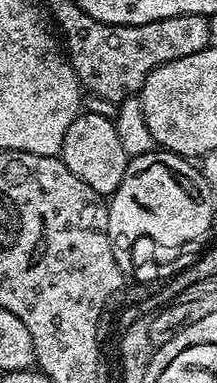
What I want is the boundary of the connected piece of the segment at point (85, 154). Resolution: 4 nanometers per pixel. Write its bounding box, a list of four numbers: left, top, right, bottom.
[59,111,130,199]

